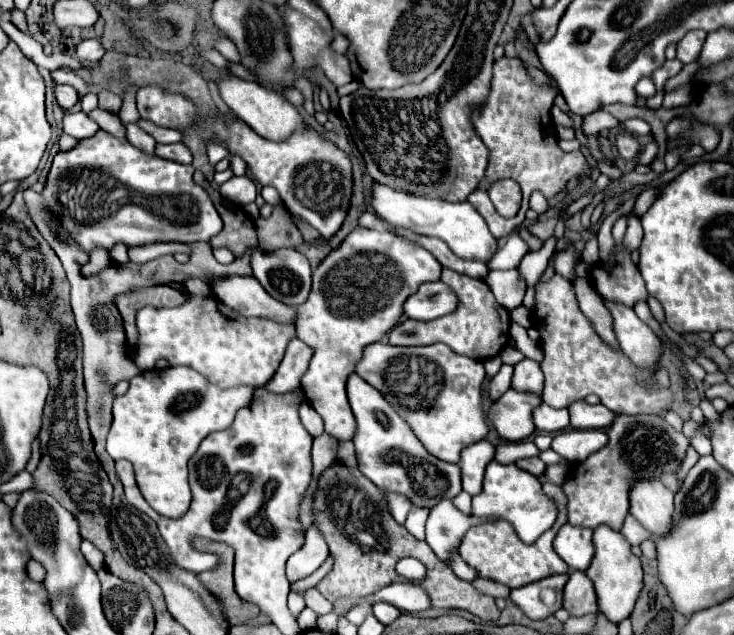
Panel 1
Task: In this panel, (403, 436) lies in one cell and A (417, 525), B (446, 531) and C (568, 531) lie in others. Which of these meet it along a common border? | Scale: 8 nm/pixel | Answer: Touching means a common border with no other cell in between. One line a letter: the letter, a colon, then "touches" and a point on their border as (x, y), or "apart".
A: touches (423, 506)
B: touches (440, 501)
C: apart

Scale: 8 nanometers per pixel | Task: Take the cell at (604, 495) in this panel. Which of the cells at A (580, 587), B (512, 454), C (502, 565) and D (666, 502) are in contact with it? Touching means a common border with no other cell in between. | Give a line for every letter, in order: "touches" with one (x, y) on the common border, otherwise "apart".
A: apart
B: apart
C: touches (567, 502)
D: touches (632, 486)

